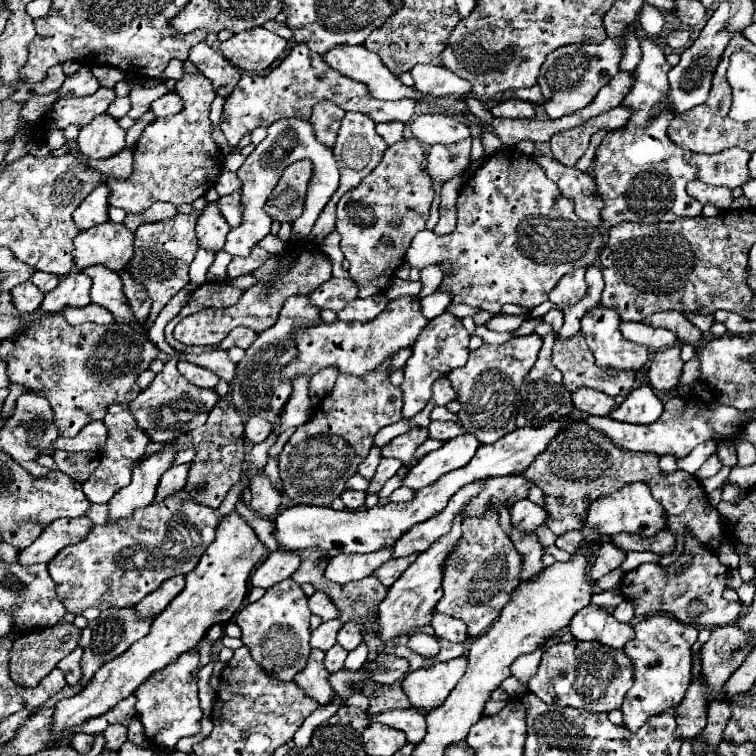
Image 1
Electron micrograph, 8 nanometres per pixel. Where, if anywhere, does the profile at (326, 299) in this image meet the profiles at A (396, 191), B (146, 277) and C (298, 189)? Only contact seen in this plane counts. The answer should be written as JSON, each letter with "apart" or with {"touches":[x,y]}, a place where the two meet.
{"A":{"touches":[356,286]},"B":"apart","C":"apart"}

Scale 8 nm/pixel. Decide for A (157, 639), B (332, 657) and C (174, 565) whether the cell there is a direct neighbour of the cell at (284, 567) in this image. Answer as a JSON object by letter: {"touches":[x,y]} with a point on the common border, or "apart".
{"A":{"touches":[251,573]},"B":"apart","C":"apart"}

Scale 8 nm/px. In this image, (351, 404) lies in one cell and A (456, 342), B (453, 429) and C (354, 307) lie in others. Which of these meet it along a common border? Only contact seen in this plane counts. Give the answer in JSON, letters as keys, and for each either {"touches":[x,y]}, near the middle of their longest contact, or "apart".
{"A":{"touches":[402,402]},"B":"apart","C":"apart"}

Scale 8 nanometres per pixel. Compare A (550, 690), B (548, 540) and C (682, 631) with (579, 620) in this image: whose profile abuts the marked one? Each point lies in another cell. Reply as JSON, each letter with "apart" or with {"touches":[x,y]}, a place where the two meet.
{"A":{"touches":[598,642]},"B":"apart","C":{"touches":[632,639]}}

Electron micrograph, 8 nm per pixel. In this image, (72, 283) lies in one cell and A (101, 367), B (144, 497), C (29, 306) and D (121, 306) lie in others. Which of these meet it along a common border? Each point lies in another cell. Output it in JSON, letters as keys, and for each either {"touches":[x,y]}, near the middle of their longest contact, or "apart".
{"A":{"touches":[52,312]},"B":"apart","C":{"touches":[41,302]},"D":{"touches":[91,285]}}

